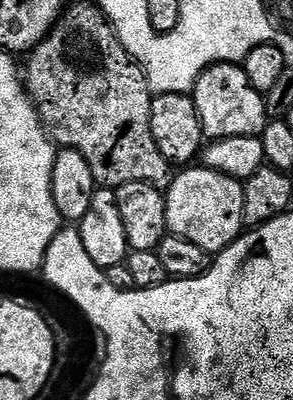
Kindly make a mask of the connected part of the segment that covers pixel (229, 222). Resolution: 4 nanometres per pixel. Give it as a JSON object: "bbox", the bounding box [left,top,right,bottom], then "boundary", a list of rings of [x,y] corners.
{"bbox":[165,166,246,254],"boundary":[[[189,166],[172,177],[165,192],[169,232],[216,254],[237,241],[246,227],[243,218],[243,184],[204,166]]]}

